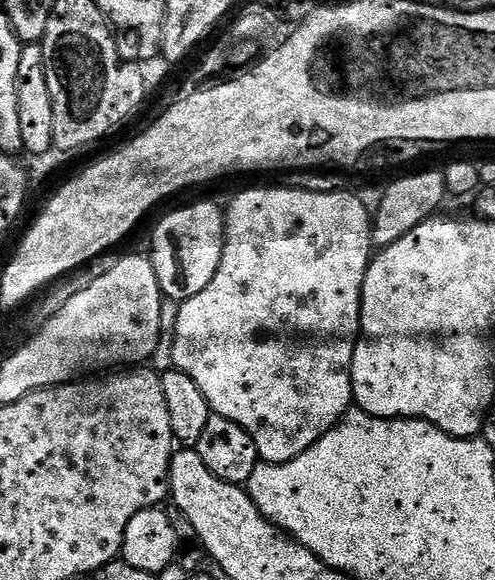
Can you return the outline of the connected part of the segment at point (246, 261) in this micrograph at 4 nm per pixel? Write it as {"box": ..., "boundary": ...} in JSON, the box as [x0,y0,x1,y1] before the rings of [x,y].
{"box":[171,190,375,466],"boundary":[[[245,190],[230,200],[229,210],[227,206],[224,215],[225,243],[223,260],[219,260],[219,272],[215,272],[215,280],[211,280],[211,284],[207,284],[199,296],[180,303],[181,311],[173,333],[171,357],[176,369],[191,376],[191,380],[199,384],[199,392],[207,396],[212,413],[227,416],[227,420],[235,420],[235,424],[239,424],[239,428],[243,428],[247,436],[255,440],[260,461],[281,466],[307,452],[307,448],[318,442],[354,405],[351,367],[357,339],[361,336],[361,293],[365,273],[375,250],[371,215],[363,208],[356,193],[320,194],[317,190]]]}

